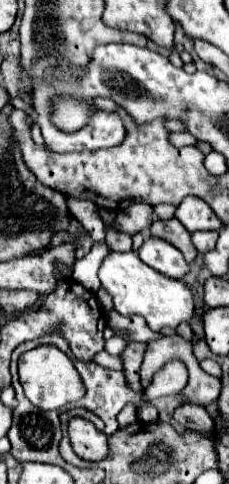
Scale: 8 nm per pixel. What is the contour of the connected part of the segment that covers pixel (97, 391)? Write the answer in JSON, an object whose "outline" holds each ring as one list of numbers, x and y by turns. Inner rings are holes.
{"outline":[[55,329,52,334,46,335,36,341,53,344,72,358,72,364,74,364,74,368,78,370,78,374,80,374,80,378,82,378,82,384,84,384,84,388,86,388,86,394,82,396,82,406,84,406,84,408,88,408,88,410,92,410,96,416,100,416,100,418,104,420,105,427,103,432,106,435,112,435,118,430,118,412,120,412,126,404,134,404,134,406,138,408,138,418,140,418,140,420,144,420,144,422,156,422,156,420,160,420,156,406,154,406,154,404,150,404,150,402,144,402,142,392,136,392,136,390,132,390,132,388,128,386,124,372,106,370,106,368,96,366,96,364,84,364,84,362,78,362,78,360,72,356,72,352,70,352,70,348,68,348,68,342,64,340,59,330]]}

